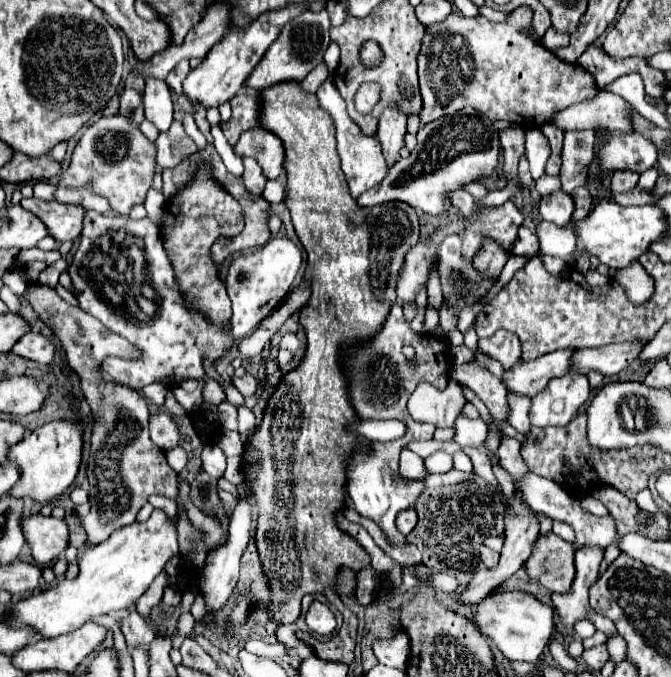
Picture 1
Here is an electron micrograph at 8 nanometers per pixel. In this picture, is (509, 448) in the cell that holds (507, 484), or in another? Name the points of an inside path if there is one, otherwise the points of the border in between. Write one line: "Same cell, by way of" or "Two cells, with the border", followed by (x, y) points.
Two cells, with the border (496, 460), (499, 461), (499, 463), (502, 465), (502, 468), (506, 469), (510, 473), (510, 476), (512, 476), (512, 480), (514, 480), (516, 484)

